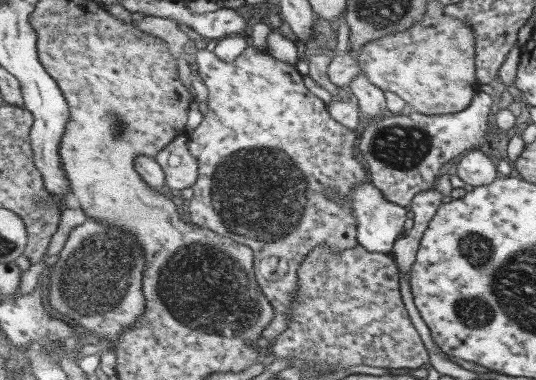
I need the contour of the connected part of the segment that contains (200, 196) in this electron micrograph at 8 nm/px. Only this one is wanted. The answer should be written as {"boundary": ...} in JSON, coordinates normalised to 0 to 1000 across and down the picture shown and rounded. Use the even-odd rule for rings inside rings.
{"boundary":[[[468,116],[459,124],[459,132],[438,153],[435,161],[414,158],[394,126],[371,132],[366,142],[366,163],[371,197],[388,229],[392,253],[386,274],[386,297],[377,311],[377,321],[368,332],[360,350],[353,358],[353,392],[371,426],[371,466],[366,482],[360,484],[360,516],[354,524],[353,568],[356,584],[369,595],[384,595],[392,605],[412,616],[414,621],[429,624],[446,639],[470,653],[474,663],[474,726],[485,747],[485,758],[502,782],[502,792],[515,813],[517,829],[507,850],[494,863],[493,884],[506,903],[511,900],[526,876],[539,861],[543,845],[543,805],[558,776],[558,716],[562,695],[582,668],[584,653],[608,645],[621,661],[632,666],[651,653],[660,653],[670,642],[666,629],[668,603],[666,579],[659,566],[659,524],[651,516],[651,505],[666,492],[672,482],[690,482],[688,445],[681,437],[679,424],[670,424],[660,411],[660,368],[668,379],[668,358],[662,347],[631,321],[610,284],[610,271],[599,255],[586,247],[569,218],[569,200],[556,189],[550,168],[526,163],[513,147],[502,142],[500,129],[485,134]],[[621,489],[629,497],[629,513],[623,524],[610,521],[604,513],[604,495]]]}

